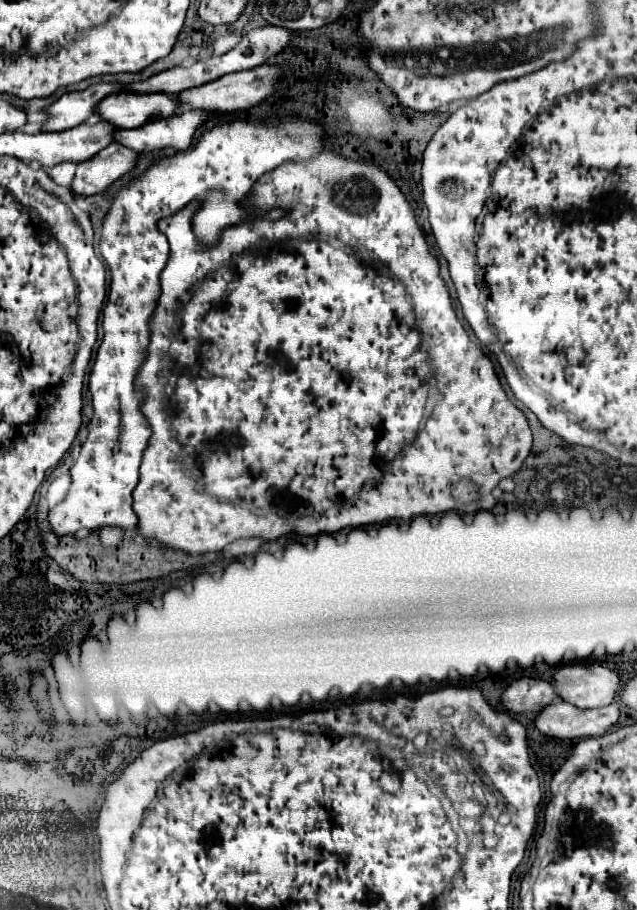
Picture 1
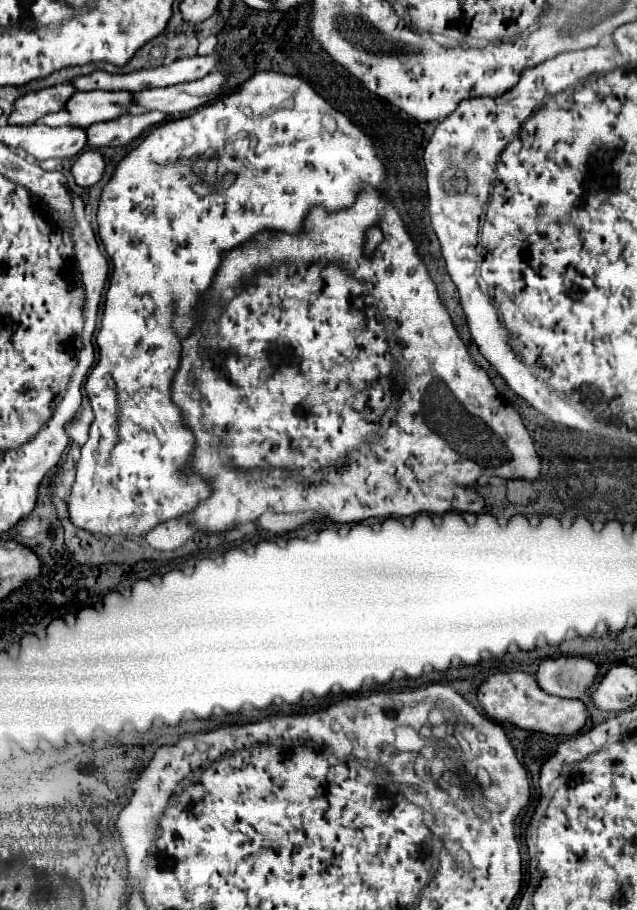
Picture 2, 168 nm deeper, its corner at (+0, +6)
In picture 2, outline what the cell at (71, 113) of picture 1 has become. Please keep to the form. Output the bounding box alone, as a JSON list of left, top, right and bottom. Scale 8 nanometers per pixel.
[7,83,75,125]

